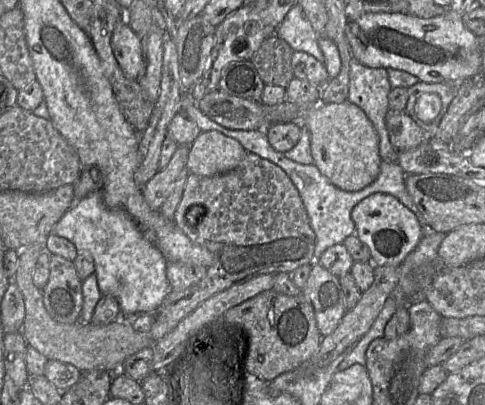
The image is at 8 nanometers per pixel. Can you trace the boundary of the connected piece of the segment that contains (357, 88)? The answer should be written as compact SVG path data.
M353 58L350 63L349 77L348 100L358 105L372 122L379 138L381 160L385 162L398 161L399 152L393 147L386 126L386 115L389 110L388 95L393 88L390 84L387 69L370 67Z

